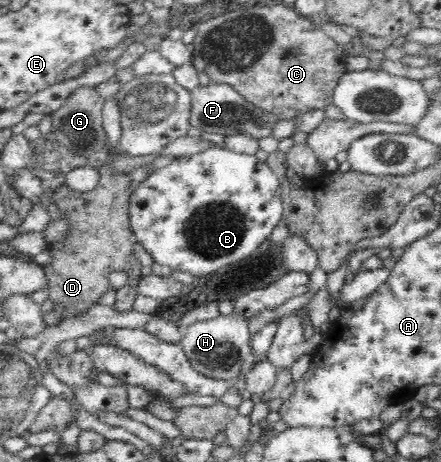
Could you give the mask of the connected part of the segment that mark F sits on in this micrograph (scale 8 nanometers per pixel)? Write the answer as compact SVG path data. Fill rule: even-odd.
M209 84L190 89L191 105L189 123L207 133L218 133L226 136L236 133L247 133L257 139L273 134L275 125L280 121L265 113L252 103L245 101L235 89L227 84Z

